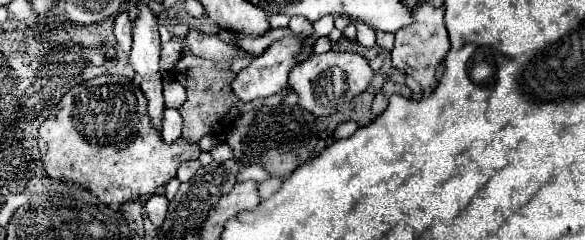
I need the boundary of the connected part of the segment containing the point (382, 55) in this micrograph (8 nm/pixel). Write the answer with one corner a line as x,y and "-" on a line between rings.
361,46
359,54
365,54
365,58
371,60
371,66
373,66
373,70
377,74
371,86
379,88
389,78
397,80
397,82
405,82
405,72
393,68
393,64
391,64
391,52
389,50
383,50
379,46
373,46
373,48
363,48

